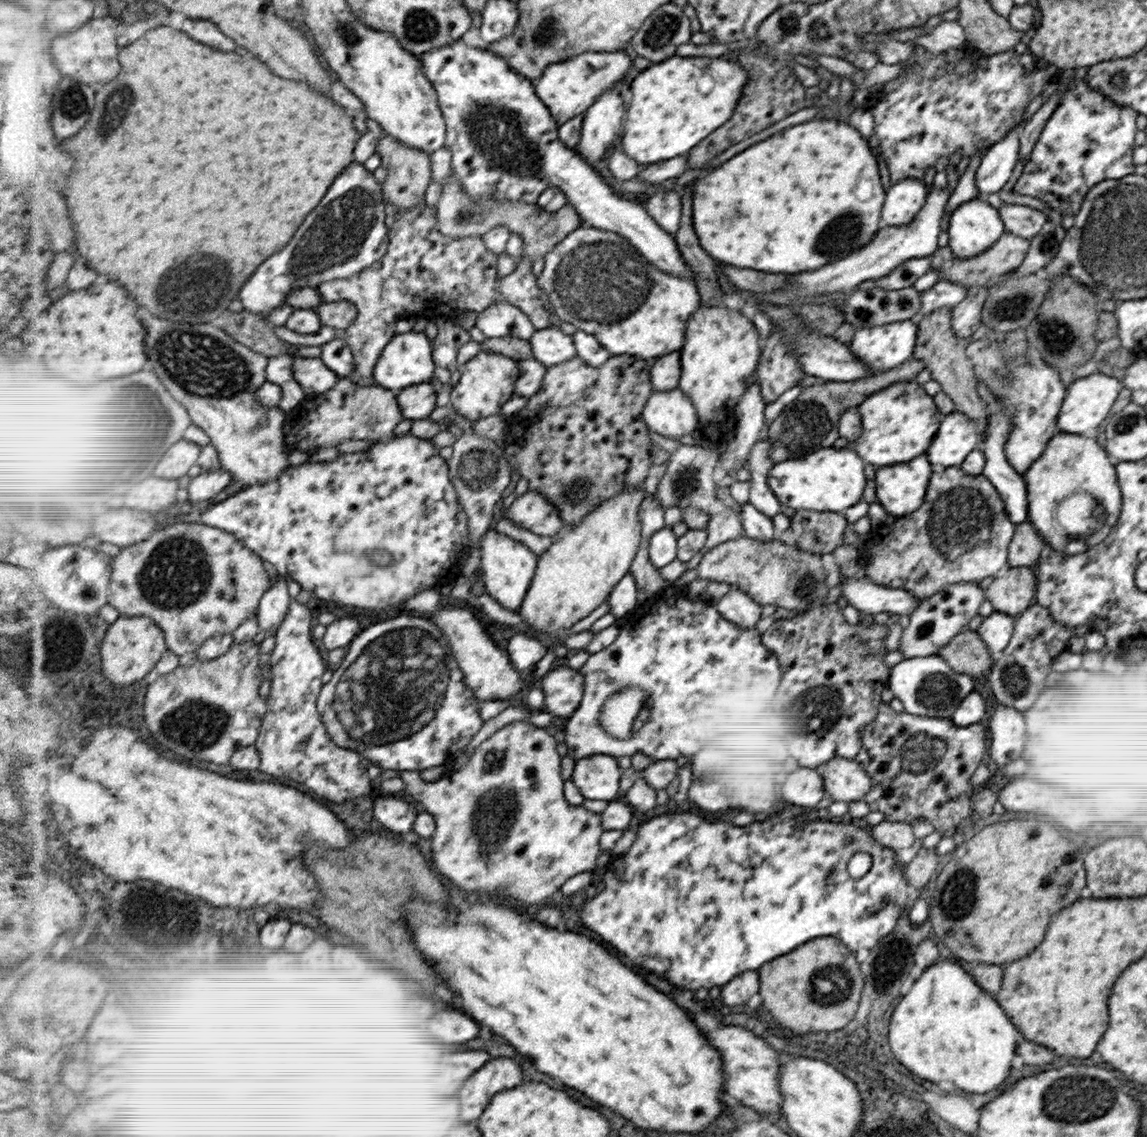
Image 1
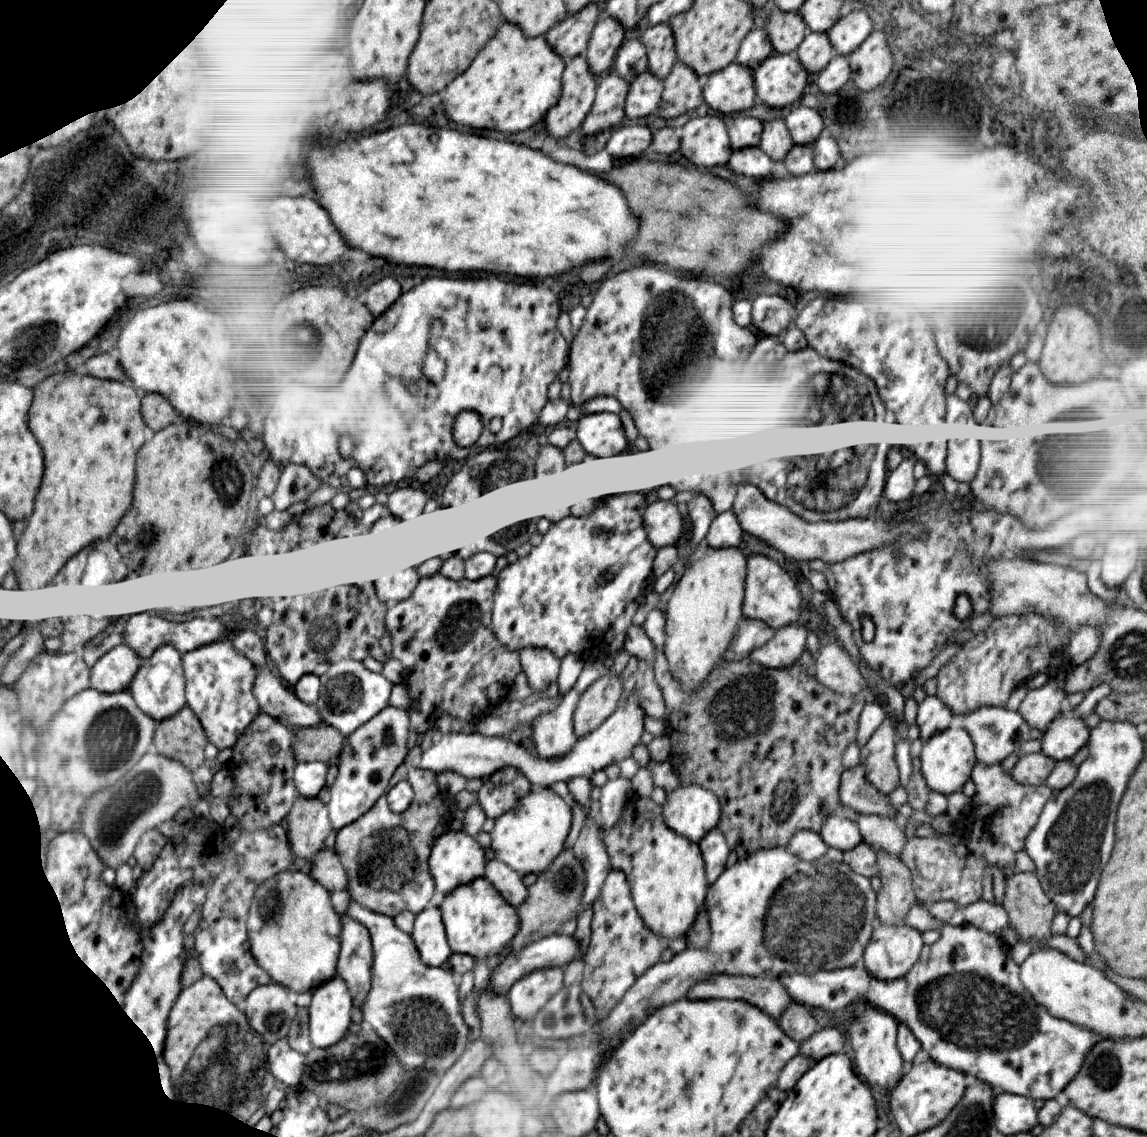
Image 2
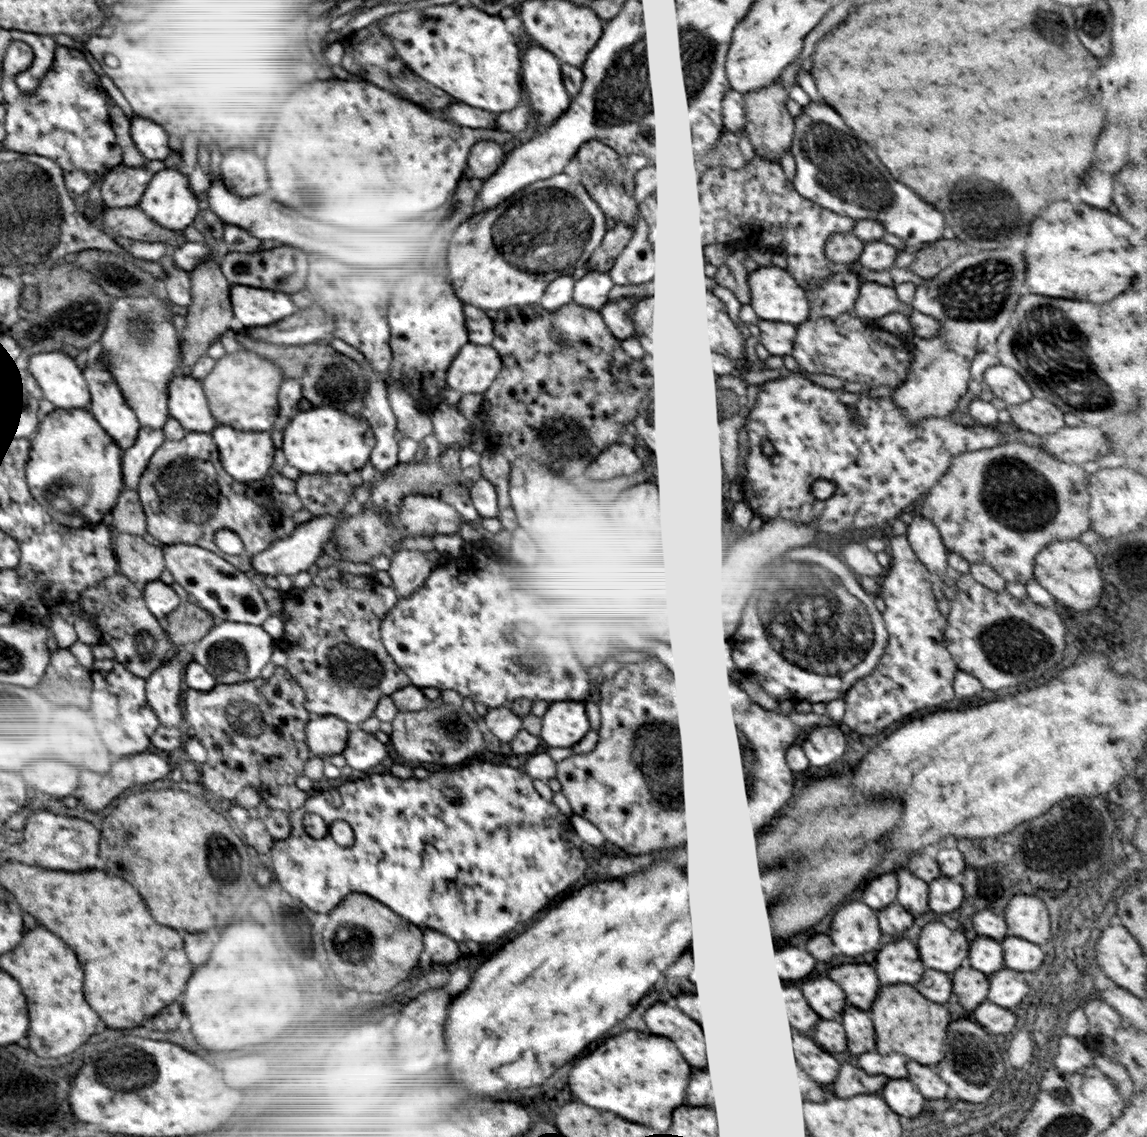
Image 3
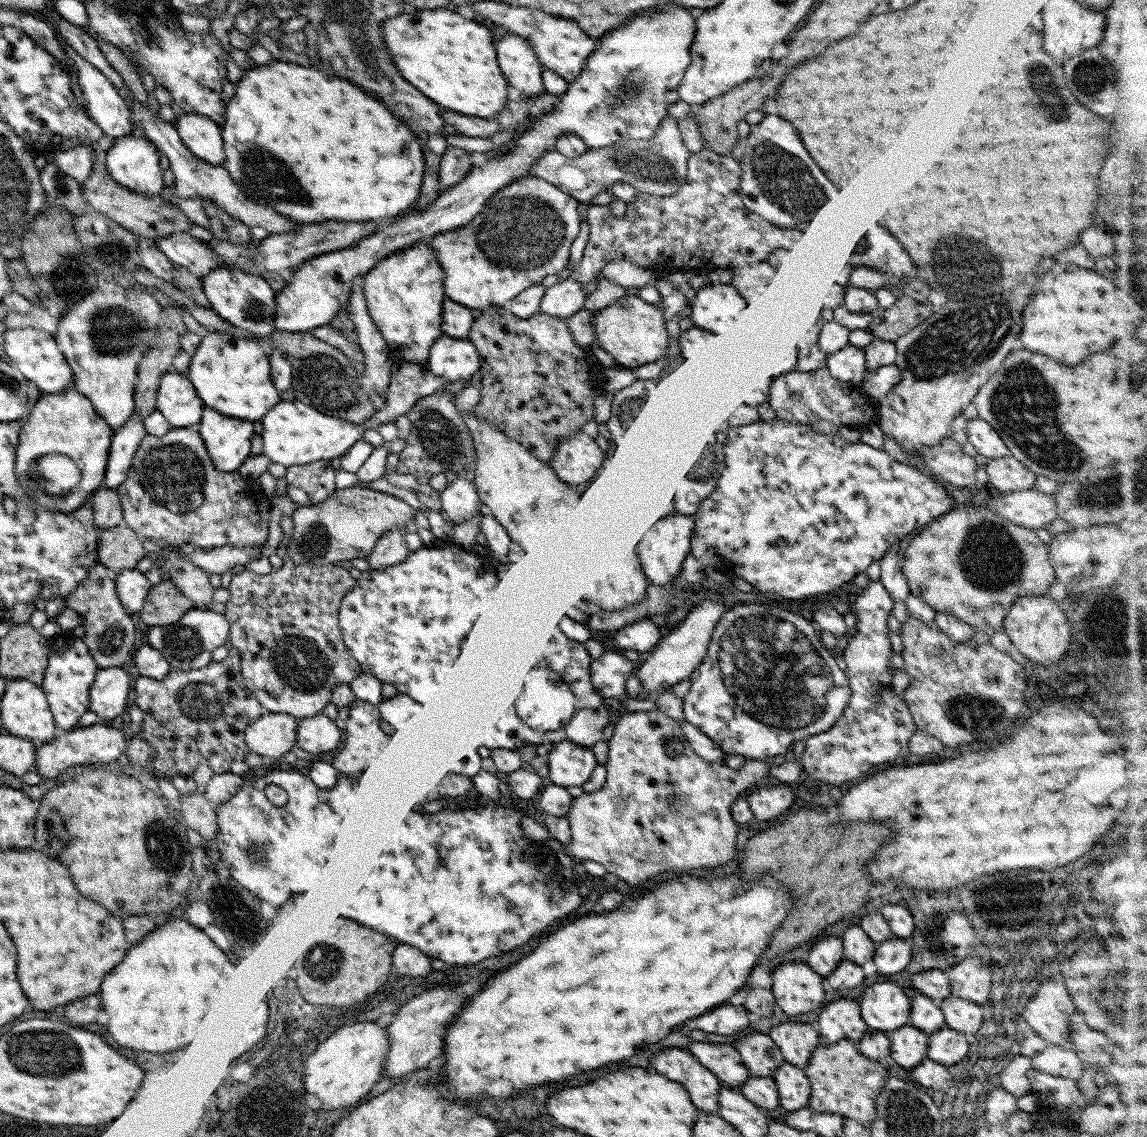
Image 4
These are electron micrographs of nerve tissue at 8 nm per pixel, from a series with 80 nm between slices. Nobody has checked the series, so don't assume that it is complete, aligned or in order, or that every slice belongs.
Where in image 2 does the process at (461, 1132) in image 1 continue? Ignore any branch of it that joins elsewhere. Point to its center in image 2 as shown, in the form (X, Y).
(569, 37)

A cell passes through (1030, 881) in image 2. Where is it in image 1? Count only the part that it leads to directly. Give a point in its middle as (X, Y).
(408, 171)

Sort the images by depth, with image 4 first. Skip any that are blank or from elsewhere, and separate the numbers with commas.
4, 1, 3, 2

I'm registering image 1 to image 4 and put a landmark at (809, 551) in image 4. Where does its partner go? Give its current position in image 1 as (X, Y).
(359, 565)

